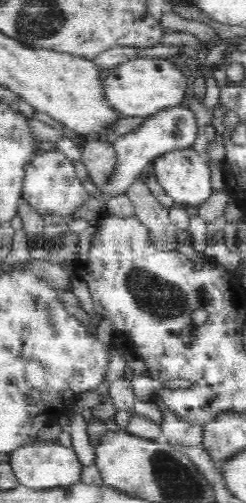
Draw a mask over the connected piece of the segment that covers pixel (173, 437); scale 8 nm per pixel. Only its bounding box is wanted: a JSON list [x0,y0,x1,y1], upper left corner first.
[153,395,203,447]

